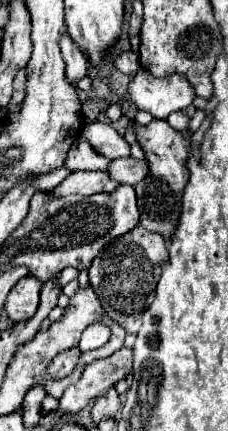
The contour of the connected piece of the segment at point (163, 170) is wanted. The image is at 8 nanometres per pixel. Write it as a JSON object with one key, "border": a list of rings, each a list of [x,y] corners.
{"border":[[[152,120],[148,126],[134,124],[134,132],[148,162],[148,176],[134,186],[138,196],[138,208],[140,208],[140,226],[158,232],[164,238],[170,238],[178,226],[182,190],[188,180],[188,170],[184,162],[188,158],[188,144],[192,134],[188,130],[180,132],[170,128],[166,120]]]}

